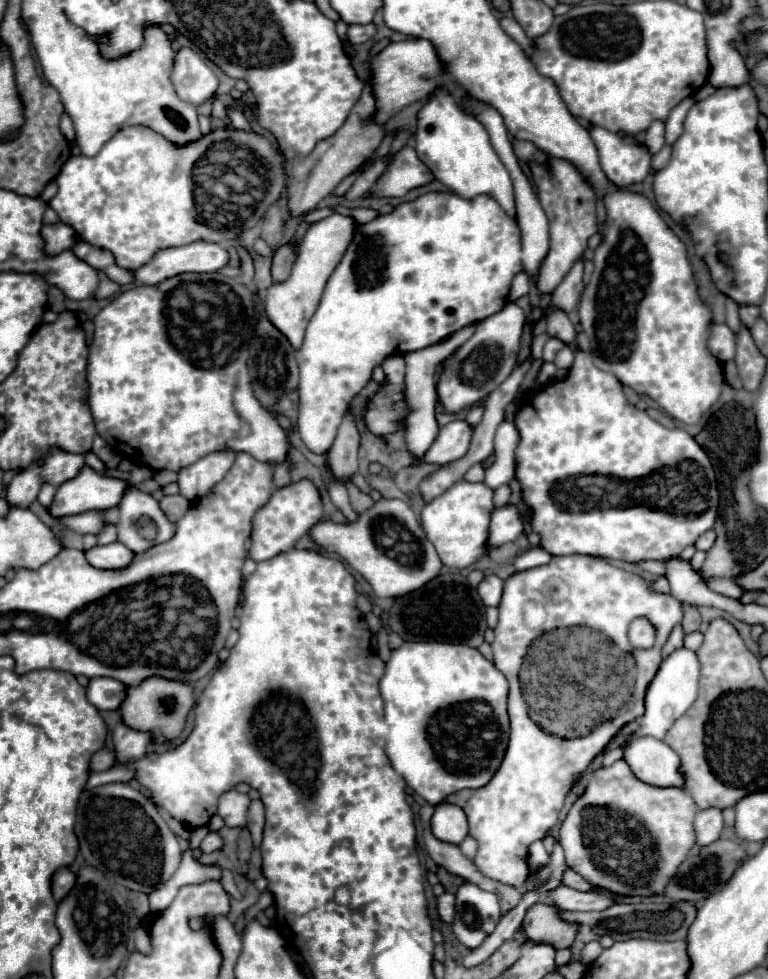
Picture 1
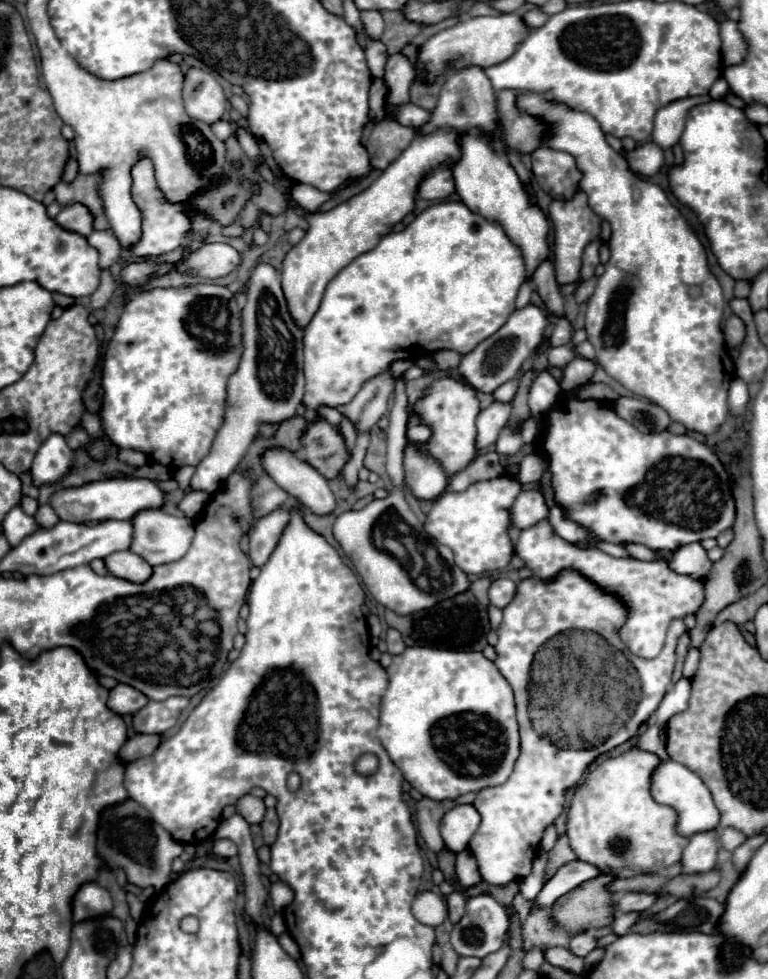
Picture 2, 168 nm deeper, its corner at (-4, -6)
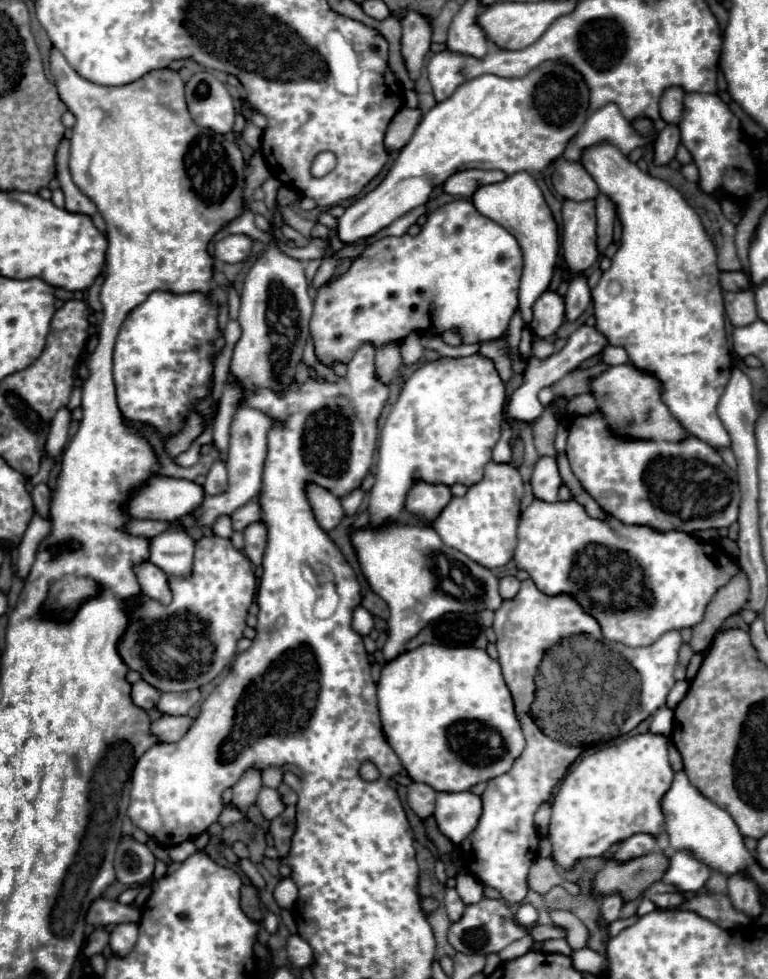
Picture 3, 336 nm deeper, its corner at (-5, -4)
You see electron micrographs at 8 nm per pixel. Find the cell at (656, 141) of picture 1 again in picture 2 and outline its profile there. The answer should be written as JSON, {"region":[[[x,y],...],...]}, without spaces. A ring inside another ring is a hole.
{"region":[[[703,95],[678,99],[678,101],[672,101],[672,103],[664,105],[656,113],[656,117],[654,117],[654,133],[652,133],[652,139],[662,149],[668,149],[668,147],[676,145],[678,139],[680,139],[680,133],[684,131],[684,117],[686,117],[688,109],[692,105],[699,105],[712,100],[713,98],[711,96]]]}

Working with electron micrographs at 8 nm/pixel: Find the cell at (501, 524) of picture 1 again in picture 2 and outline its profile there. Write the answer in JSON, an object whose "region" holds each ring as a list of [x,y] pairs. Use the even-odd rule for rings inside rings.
{"region":[[[534,489],[522,491],[510,509],[510,517],[512,517],[512,525],[520,529],[528,529],[536,525],[536,521],[548,517],[548,505],[544,495]]]}

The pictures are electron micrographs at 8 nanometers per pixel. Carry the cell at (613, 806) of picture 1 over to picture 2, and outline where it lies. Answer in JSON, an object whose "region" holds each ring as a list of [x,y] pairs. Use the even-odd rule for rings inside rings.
{"region":[[[632,747],[618,757],[608,757],[600,765],[592,767],[582,785],[576,787],[572,803],[566,811],[566,835],[572,851],[580,861],[592,865],[612,865],[610,873],[616,877],[632,877],[640,873],[654,873],[662,865],[672,865],[680,861],[680,849],[688,843],[686,837],[676,837],[676,813],[664,805],[656,805],[650,795],[650,777],[660,763],[656,753],[644,751],[640,747]]]}

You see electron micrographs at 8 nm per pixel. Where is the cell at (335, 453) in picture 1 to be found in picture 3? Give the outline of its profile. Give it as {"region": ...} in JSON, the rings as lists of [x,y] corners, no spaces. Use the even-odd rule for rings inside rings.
{"region":[[[389,343],[375,351],[375,375],[381,383],[389,385],[401,367],[399,343]]]}

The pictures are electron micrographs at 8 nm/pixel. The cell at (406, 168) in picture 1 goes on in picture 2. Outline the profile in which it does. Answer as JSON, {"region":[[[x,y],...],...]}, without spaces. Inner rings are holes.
{"region":[[[440,167],[434,173],[430,173],[422,185],[418,195],[422,199],[444,199],[448,195],[452,195],[456,191],[454,187],[454,177],[452,177],[452,169],[448,167]]]}

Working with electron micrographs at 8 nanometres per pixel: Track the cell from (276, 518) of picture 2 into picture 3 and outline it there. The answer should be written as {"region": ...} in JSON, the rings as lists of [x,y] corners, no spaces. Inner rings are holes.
{"region":[[[263,521],[251,523],[245,531],[245,555],[253,561],[253,565],[261,565],[263,553],[267,547],[267,527]]]}

